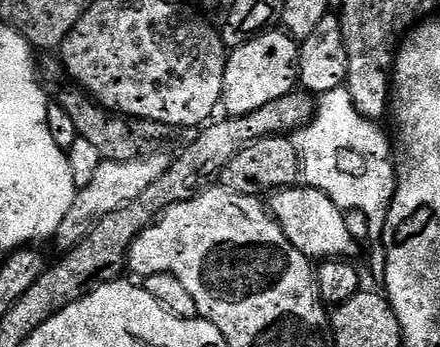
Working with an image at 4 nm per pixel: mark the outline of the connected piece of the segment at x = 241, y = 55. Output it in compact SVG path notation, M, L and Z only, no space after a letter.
M283 30L266 32L264 36L253 38L253 42L245 42L240 48L230 49L225 66L225 82L221 108L227 116L249 114L253 110L261 110L269 102L277 102L285 94L296 91L299 79L299 44L294 36Z

